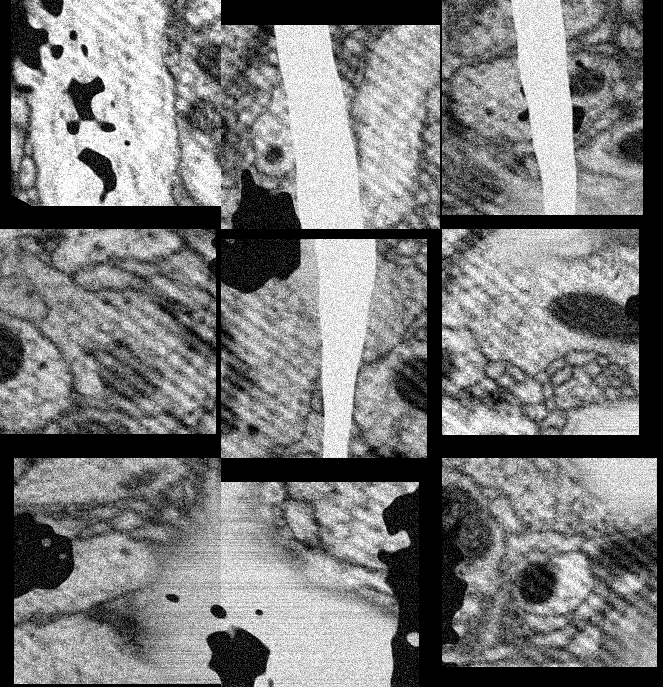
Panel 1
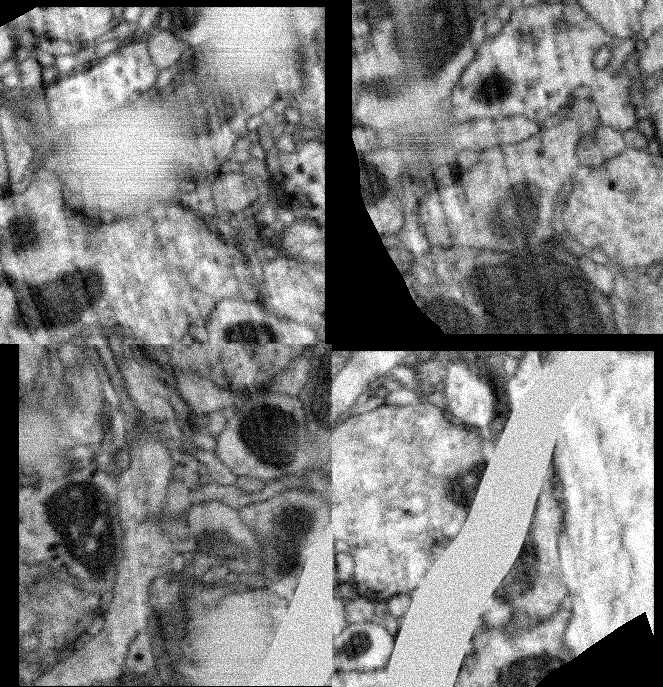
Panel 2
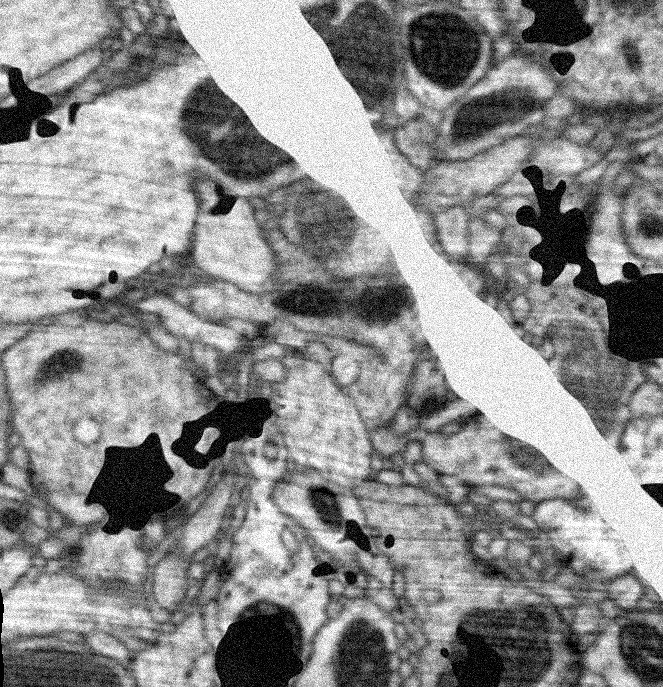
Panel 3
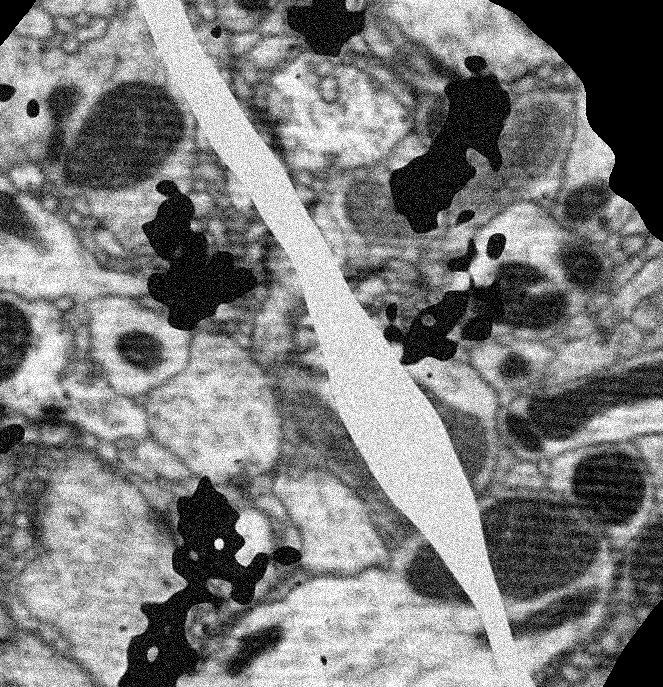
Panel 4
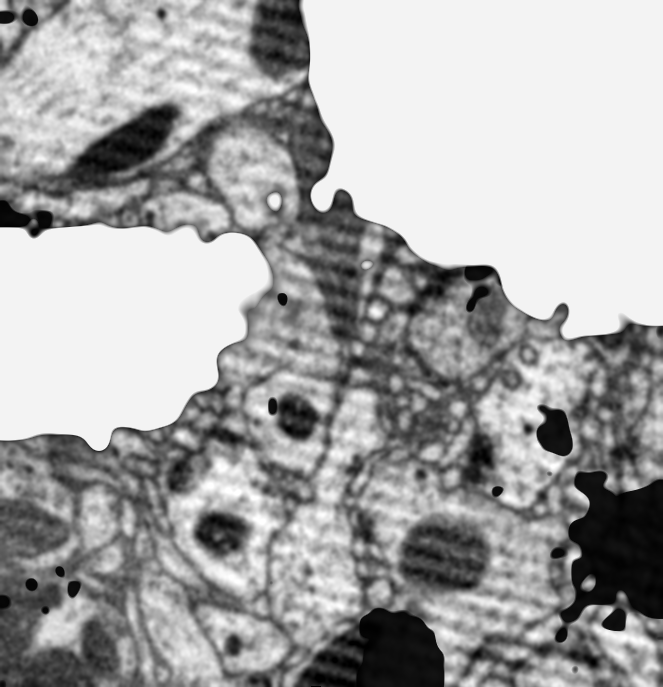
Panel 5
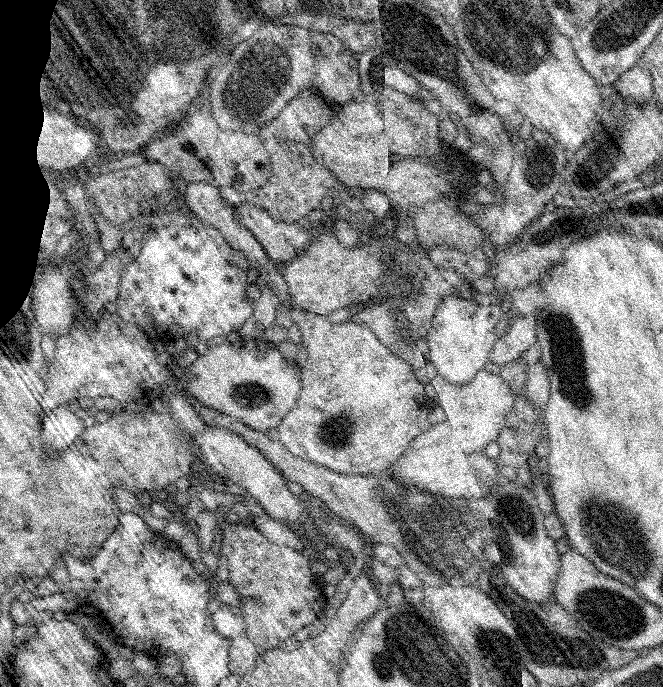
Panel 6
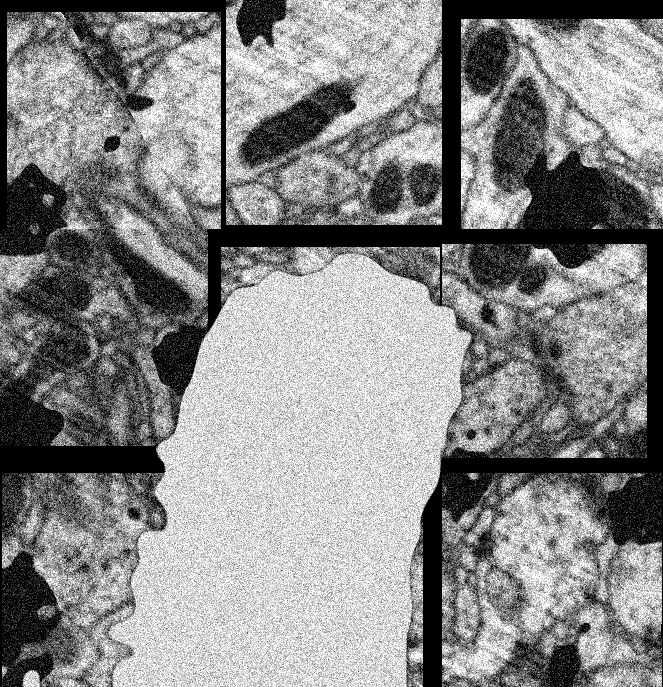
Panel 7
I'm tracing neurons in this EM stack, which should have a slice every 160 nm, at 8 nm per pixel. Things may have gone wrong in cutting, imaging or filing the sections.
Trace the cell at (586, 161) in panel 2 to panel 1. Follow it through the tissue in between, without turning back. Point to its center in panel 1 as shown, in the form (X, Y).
(16, 295)

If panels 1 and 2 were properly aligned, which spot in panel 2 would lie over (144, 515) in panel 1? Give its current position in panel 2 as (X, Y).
(245, 585)

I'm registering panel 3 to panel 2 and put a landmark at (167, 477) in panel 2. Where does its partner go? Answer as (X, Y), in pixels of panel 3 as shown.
(414, 174)

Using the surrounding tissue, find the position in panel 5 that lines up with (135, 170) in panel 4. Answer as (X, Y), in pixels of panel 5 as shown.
(430, 521)

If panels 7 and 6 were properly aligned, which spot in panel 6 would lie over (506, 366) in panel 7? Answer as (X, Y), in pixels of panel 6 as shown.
(308, 618)

